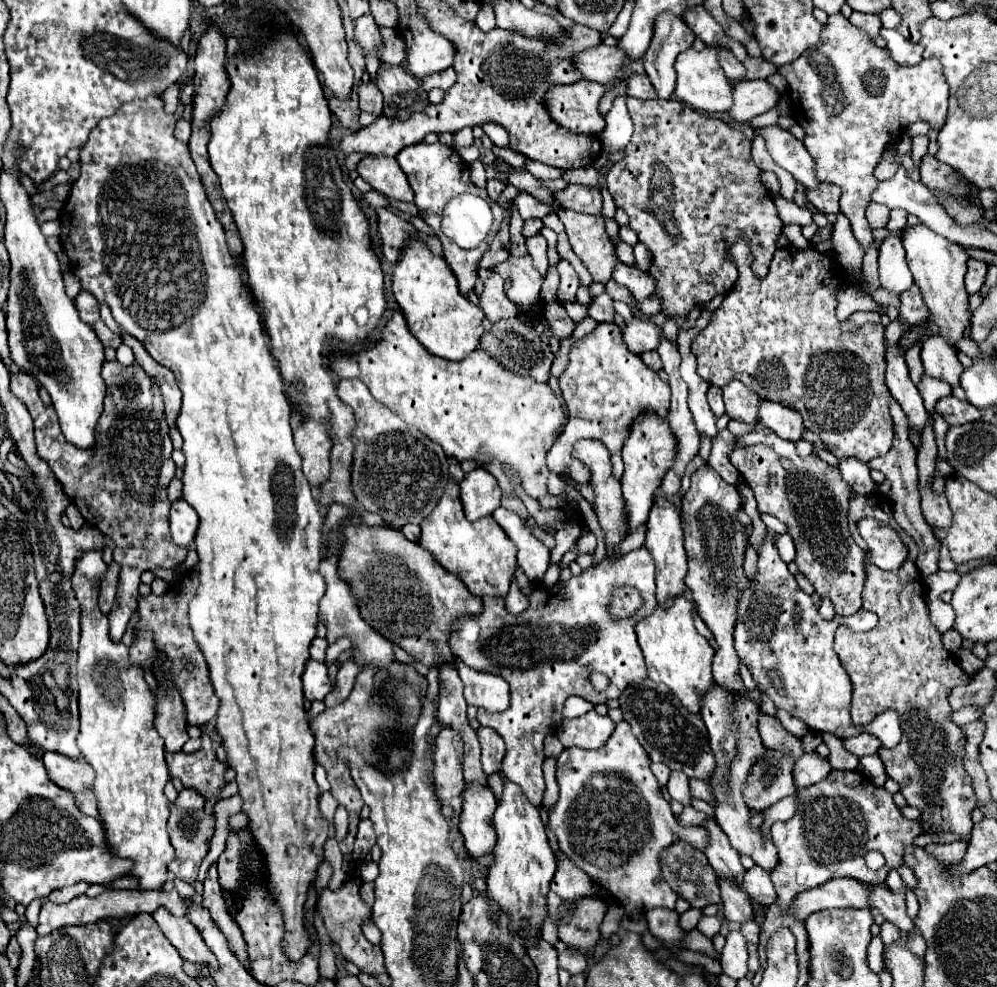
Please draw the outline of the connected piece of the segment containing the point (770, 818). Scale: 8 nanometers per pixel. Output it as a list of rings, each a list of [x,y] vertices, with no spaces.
[[[796,794],[786,796],[782,802],[778,802],[776,806],[772,806],[770,810],[764,810],[764,812],[762,812],[762,814],[766,816],[766,820],[764,820],[764,824],[762,824],[762,830],[764,830],[766,836],[770,836],[770,826],[772,826],[776,820],[788,820],[788,818],[792,818],[792,816],[796,814],[796,808],[798,808],[796,800],[798,800]]]

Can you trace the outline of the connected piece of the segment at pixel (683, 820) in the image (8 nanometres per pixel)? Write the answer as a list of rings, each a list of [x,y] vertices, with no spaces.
[[[688,806],[688,808],[684,808],[684,812],[680,816],[676,816],[676,820],[678,820],[678,824],[682,824],[682,828],[688,828],[688,826],[702,826],[706,820],[712,820],[712,818],[704,812],[698,812],[692,806]]]

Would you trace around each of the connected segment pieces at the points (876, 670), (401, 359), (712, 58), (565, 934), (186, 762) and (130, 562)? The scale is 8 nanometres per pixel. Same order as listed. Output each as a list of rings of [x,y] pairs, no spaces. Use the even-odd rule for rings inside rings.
[[[852,494],[848,510],[848,526],[856,544],[866,550],[856,522],[862,518],[878,518],[890,522],[908,548],[908,558],[898,570],[884,572],[874,564],[866,566],[866,584],[862,592],[862,608],[878,616],[878,624],[868,632],[854,632],[846,626],[836,630],[834,650],[840,656],[844,670],[848,672],[854,698],[852,698],[852,720],[854,724],[868,724],[876,714],[894,708],[902,718],[902,740],[896,748],[880,748],[878,756],[886,768],[886,774],[900,784],[900,792],[908,806],[918,808],[922,814],[918,822],[924,834],[952,832],[970,838],[972,818],[970,812],[976,808],[970,776],[962,766],[964,736],[962,730],[950,720],[952,710],[948,706],[948,694],[958,684],[968,684],[968,674],[958,666],[956,658],[942,646],[942,634],[930,622],[928,608],[924,602],[922,576],[916,568],[918,546],[916,542],[896,524],[890,508],[890,498],[884,494],[860,496]]]
[[[396,310],[392,320],[382,328],[382,340],[376,344],[376,348],[354,356],[334,356],[332,370],[340,378],[362,380],[380,404],[388,406],[404,422],[414,424],[458,462],[474,460],[478,454],[488,454],[492,460],[506,464],[514,474],[520,476],[520,486],[530,498],[540,500],[548,494],[548,478],[552,472],[546,466],[546,454],[556,442],[560,426],[566,420],[562,404],[548,384],[534,382],[530,376],[518,376],[516,372],[510,372],[510,368],[502,368],[502,364],[498,364],[498,360],[494,360],[494,356],[482,348],[474,350],[460,362],[438,358],[410,334],[400,310]]]
[[[706,46],[704,50],[688,48],[676,58],[676,72],[678,82],[674,96],[676,100],[700,110],[700,112],[726,112],[732,106],[732,84],[728,82],[726,74],[722,72],[722,66],[718,64],[718,52],[716,48]]]
[[[582,898],[572,906],[572,916],[558,928],[558,936],[570,948],[592,952],[600,940],[598,926],[606,914],[606,904],[600,898]]]
[[[204,732],[202,734],[202,748],[194,754],[174,752],[166,756],[170,776],[182,780],[184,788],[196,790],[198,794],[206,796],[206,800],[214,800],[218,792],[224,788],[224,772],[226,766],[216,760],[212,738]]]
[[[116,360],[104,362],[102,378],[106,382],[104,412],[96,426],[96,442],[88,450],[80,450],[64,438],[54,408],[46,406],[38,396],[34,376],[26,372],[12,374],[10,390],[26,404],[34,420],[38,456],[50,464],[50,470],[56,474],[70,500],[78,506],[84,520],[94,522],[94,526],[116,544],[114,562],[120,564],[122,572],[116,602],[108,618],[110,636],[114,642],[120,642],[136,612],[140,576],[152,568],[180,566],[188,550],[176,546],[168,530],[170,500],[166,498],[166,486],[174,478],[176,466],[170,456],[172,442],[164,420],[160,390],[138,364],[122,366]]]

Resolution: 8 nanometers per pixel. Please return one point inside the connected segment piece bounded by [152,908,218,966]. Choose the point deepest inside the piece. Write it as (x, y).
(185, 937)

